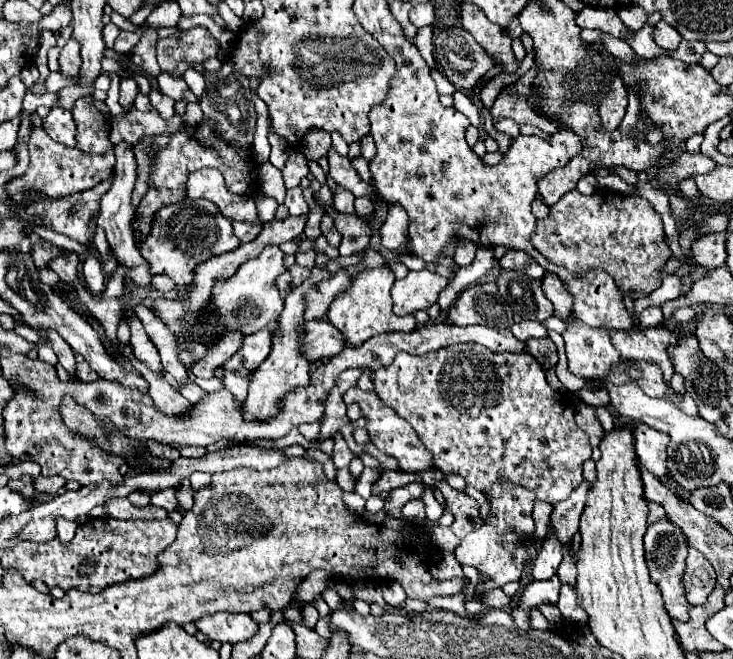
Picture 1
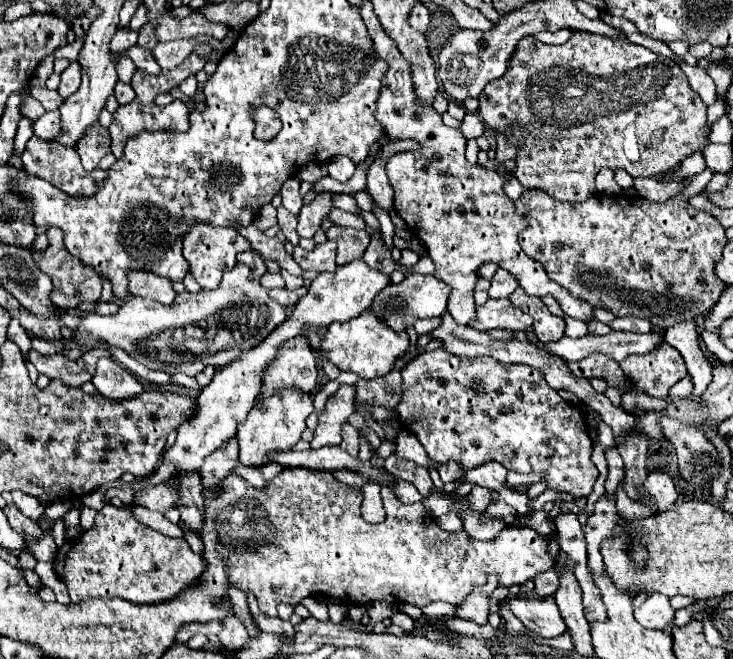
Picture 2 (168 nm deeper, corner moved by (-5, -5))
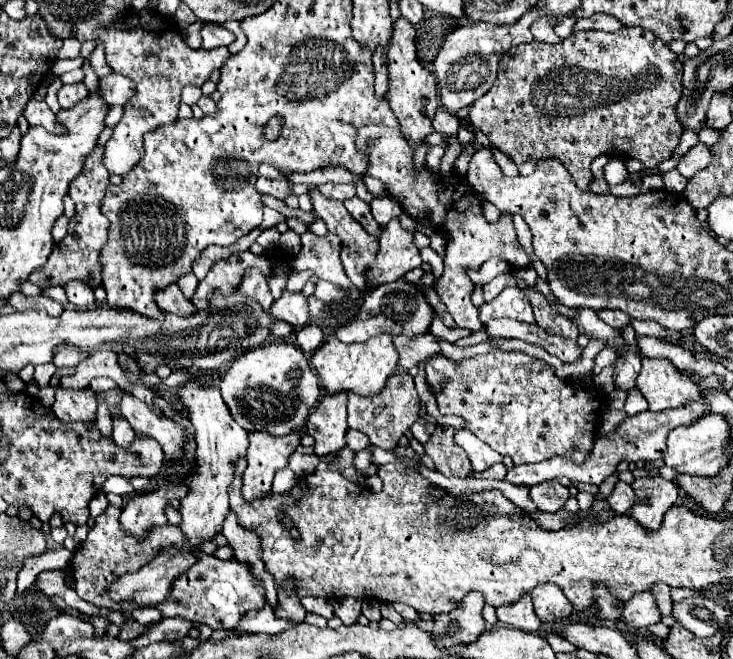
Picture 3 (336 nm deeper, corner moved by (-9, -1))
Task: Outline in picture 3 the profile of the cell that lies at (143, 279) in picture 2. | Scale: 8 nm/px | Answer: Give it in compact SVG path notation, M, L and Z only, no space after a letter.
M176 284L154 290L154 296L156 296L156 304L166 312L174 312L174 314L180 314L180 316L190 316L190 312L196 310L194 304L184 298L182 290Z

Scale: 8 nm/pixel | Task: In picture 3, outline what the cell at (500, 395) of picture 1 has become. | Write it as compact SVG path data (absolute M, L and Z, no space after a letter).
M494 350L490 354L480 354L462 362L454 362L442 354L434 354L426 360L426 384L444 416L464 418L466 430L470 430L474 436L478 436L502 456L510 456L516 466L542 462L552 456L564 456L574 464L584 464L586 452L590 456L590 450L594 446L594 430L600 414L598 398L590 390L586 392L576 382L556 378L554 370L538 358L530 358L522 352Z

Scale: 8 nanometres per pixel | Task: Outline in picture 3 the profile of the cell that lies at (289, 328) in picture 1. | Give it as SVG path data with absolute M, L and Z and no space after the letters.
M250 432L248 468L244 472L242 494L246 500L266 496L272 486L274 472L286 466L286 458L300 446L300 432L288 436L272 436L270 432Z

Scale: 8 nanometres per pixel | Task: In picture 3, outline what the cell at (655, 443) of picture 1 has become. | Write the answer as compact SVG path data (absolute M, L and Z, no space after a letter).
M634 480L632 488L636 492L636 504L630 516L648 530L660 528L664 512L678 498L678 484L670 480Z

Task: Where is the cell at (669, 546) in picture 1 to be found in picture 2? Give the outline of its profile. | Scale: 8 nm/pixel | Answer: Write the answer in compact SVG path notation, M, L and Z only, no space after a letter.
M640 592L634 596L634 618L640 626L650 630L662 630L674 618L668 596L658 592Z

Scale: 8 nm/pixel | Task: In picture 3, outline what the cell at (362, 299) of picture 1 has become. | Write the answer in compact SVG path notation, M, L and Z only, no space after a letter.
M334 334L328 336L320 348L316 348L316 352L310 358L314 370L320 376L322 386L328 390L328 394L336 394L336 392L356 392L360 396L372 396L376 392L382 390L382 386L386 384L386 378L396 372L396 364L398 364L398 350L392 344L392 336L390 334L378 334L366 342L354 342L354 344L344 344L340 342Z

